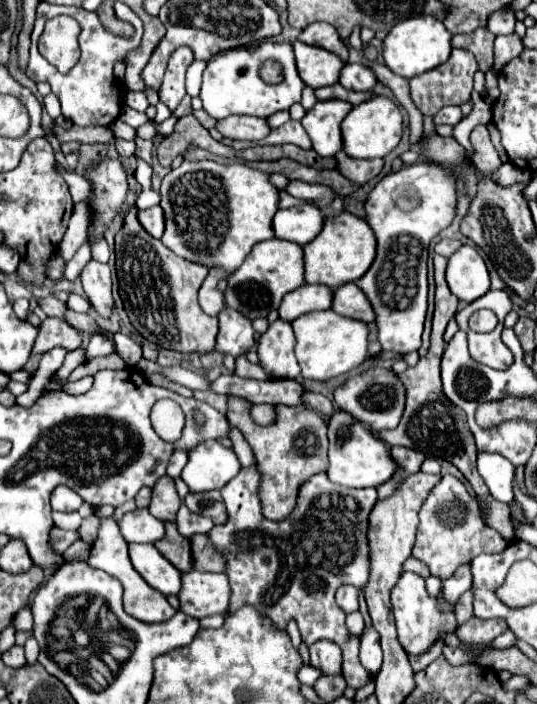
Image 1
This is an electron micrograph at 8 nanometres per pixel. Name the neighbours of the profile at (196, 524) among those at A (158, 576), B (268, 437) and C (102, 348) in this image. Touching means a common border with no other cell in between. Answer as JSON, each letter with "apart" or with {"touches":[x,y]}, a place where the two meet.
{"A":"apart","B":"apart","C":"apart"}

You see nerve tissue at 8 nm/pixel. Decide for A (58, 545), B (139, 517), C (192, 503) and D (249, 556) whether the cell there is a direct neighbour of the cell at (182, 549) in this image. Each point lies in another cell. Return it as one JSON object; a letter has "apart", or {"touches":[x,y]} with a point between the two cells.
{"A":"apart","B":{"touches":[163,535]},"C":"apart","D":"apart"}

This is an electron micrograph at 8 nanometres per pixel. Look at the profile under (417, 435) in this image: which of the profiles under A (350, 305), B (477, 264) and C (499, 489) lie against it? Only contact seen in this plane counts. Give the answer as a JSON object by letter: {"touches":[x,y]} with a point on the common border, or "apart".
{"A":"apart","B":{"touches":[448,284]},"C":{"touches":[480,475]}}

